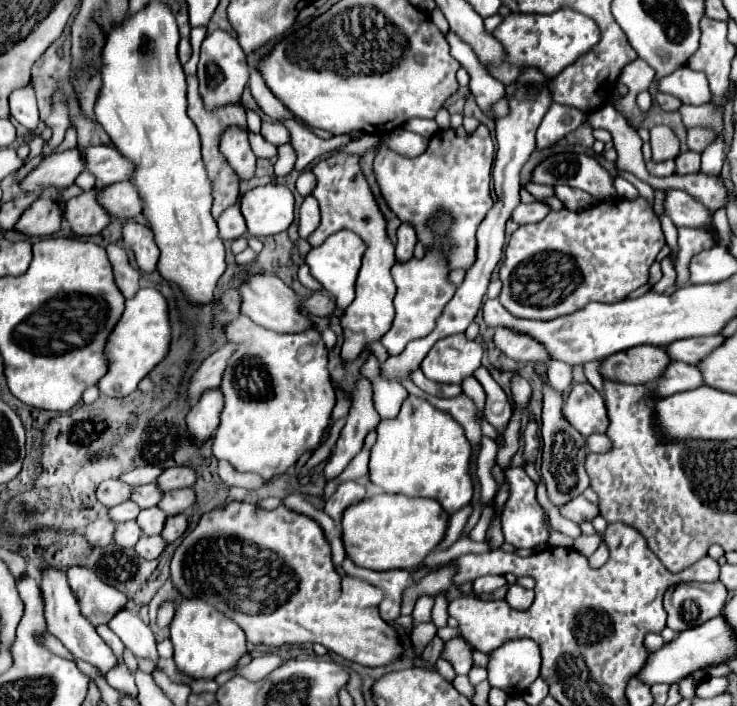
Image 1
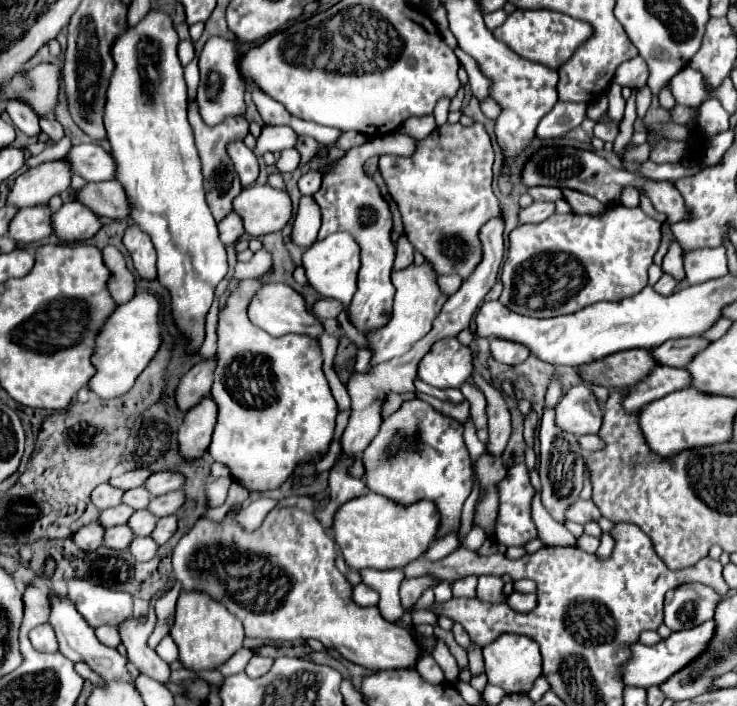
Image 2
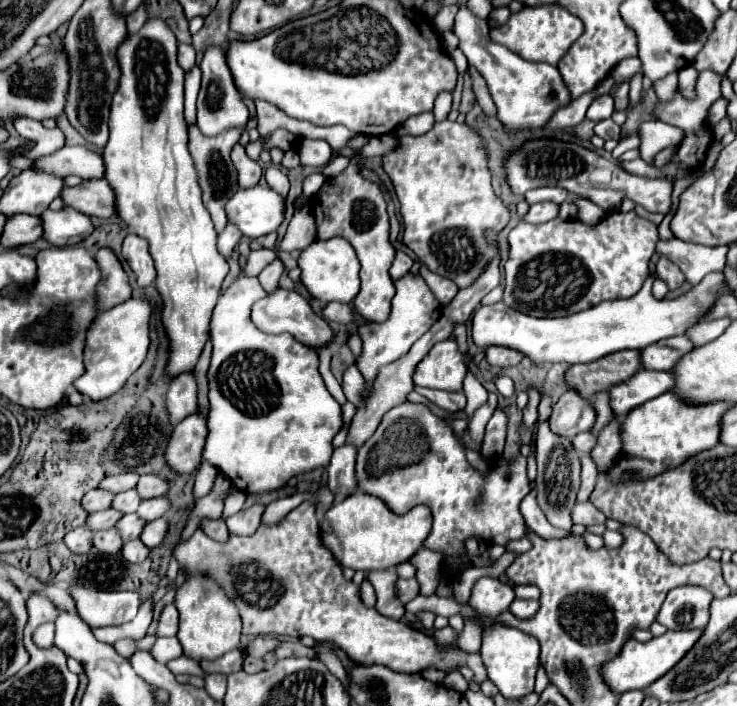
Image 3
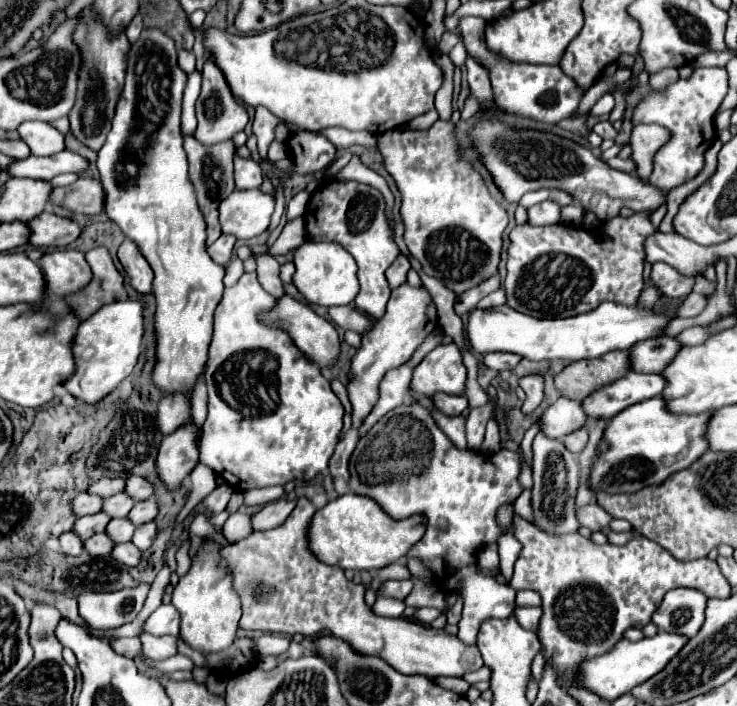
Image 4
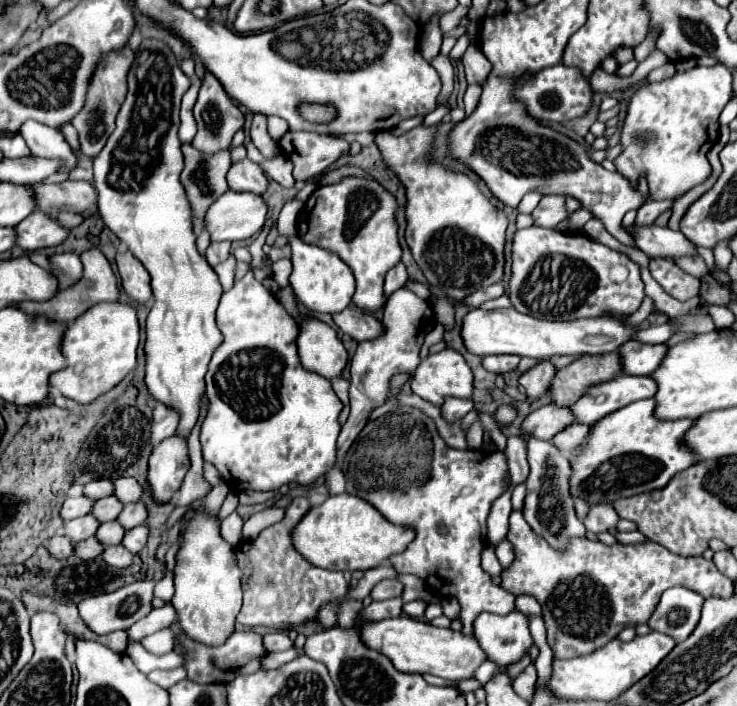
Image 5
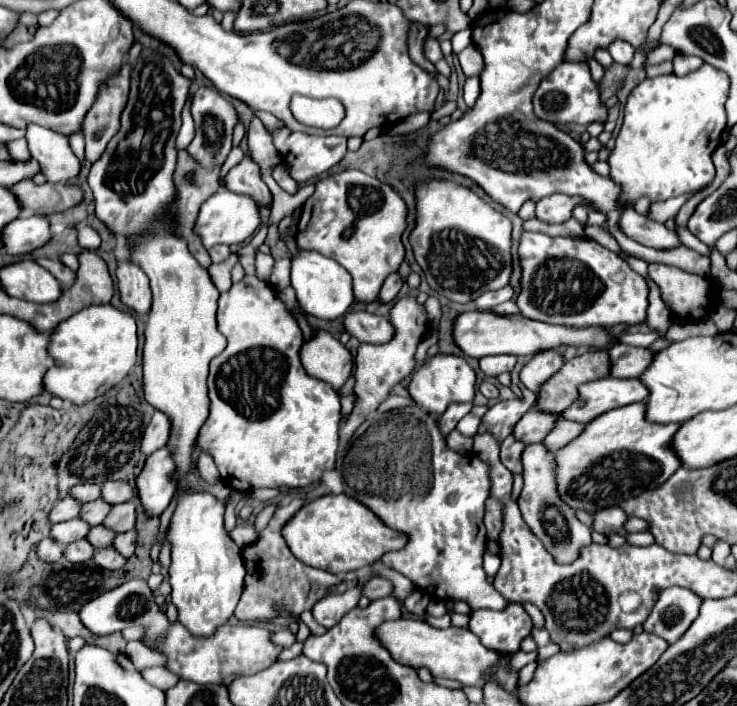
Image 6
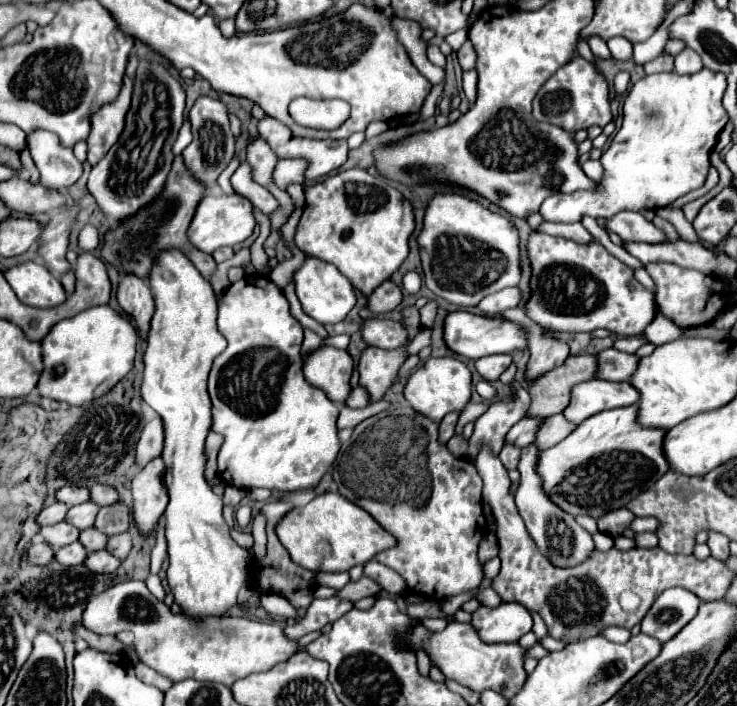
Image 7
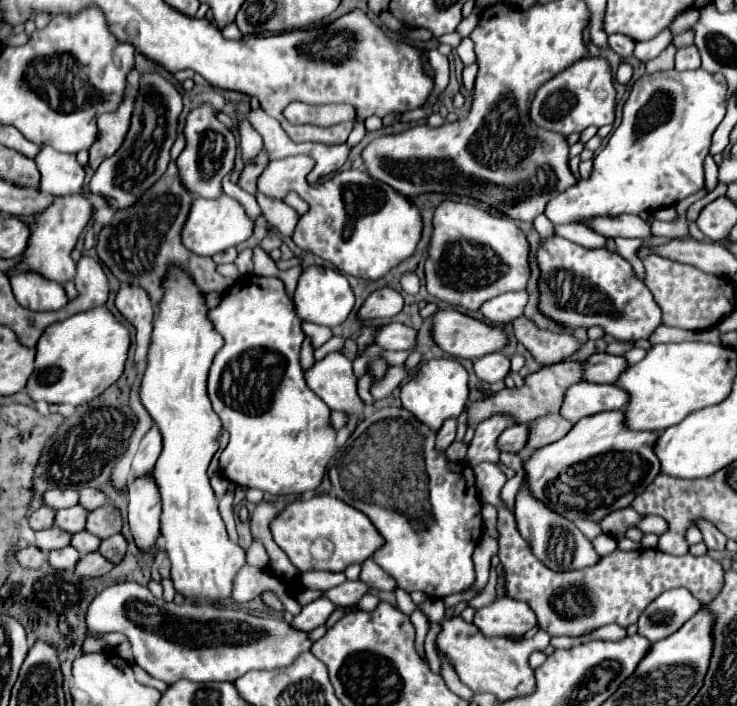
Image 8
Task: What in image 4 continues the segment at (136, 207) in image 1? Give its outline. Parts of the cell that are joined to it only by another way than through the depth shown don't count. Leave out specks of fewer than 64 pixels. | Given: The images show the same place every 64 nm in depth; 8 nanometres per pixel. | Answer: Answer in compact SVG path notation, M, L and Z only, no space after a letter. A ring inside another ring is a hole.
M78 178L74 184L52 188L50 204L68 208L76 214L100 214L102 212L104 190L100 188L98 180L92 178Z

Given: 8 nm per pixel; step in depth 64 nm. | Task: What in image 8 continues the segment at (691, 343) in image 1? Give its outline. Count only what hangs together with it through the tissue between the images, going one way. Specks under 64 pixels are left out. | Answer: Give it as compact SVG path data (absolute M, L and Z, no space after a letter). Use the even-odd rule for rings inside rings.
M592 354L584 364L584 374L582 380L584 382L592 382L592 384L612 384L620 372L624 372L628 368L626 360L622 356L610 356L610 354Z

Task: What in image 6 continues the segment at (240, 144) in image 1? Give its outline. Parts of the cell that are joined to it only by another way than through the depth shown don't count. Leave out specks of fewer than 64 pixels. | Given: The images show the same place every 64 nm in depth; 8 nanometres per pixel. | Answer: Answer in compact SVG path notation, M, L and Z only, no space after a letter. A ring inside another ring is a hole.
M248 156L234 166L226 176L226 188L236 194L246 194L256 200L258 206L270 206L272 194L268 186L260 180L260 168Z

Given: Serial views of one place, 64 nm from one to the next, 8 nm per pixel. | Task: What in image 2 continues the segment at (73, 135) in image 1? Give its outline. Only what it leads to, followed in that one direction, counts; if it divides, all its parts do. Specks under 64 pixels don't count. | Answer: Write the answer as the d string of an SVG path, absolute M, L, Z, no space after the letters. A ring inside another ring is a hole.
M64 136L55 146L46 148L41 153L31 156L26 160L25 165L28 168L33 168L47 161L61 159L68 153L71 147L70 138Z

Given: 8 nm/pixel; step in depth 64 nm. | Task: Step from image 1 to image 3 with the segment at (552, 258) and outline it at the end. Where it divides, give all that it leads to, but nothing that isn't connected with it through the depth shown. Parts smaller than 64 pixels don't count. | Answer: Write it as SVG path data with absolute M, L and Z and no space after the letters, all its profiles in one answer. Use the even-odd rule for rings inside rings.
M610 212L602 222L598 222L596 226L588 226L580 220L550 220L546 224L528 224L528 222L520 222L516 228L510 230L508 234L508 242L510 242L510 258L504 266L506 270L506 288L504 288L504 304L508 308L514 308L518 312L524 312L528 316L534 316L534 318L558 318L558 316L570 316L570 314L576 314L576 312L582 312L586 308L592 308L604 300L616 300L616 298L632 298L640 286L644 284L644 276L648 274L648 262L654 254L654 246L656 246L656 238L658 238L658 230L656 230L656 224L648 222L646 218L640 218L636 212L628 212L628 214L622 214L622 212Z

